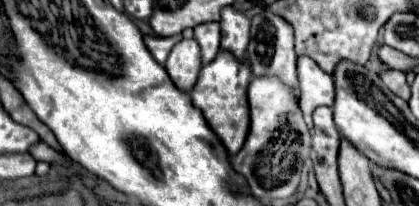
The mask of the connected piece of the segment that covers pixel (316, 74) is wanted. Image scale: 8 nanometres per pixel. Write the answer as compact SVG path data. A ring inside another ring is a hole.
M298 58L298 82L300 82L300 108L310 122L310 114L318 106L334 106L334 78L324 74L312 58Z

